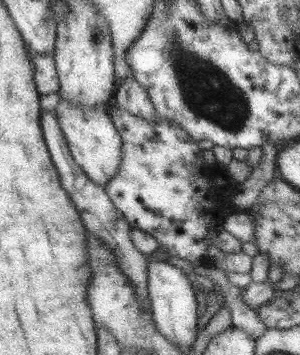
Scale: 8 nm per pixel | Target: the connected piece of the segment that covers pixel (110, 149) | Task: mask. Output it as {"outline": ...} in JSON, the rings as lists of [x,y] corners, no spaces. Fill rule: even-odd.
{"outline":[[[60,99],[55,111],[77,165],[83,169],[91,181],[104,188],[107,187],[107,184],[117,175],[123,157],[123,141],[107,109],[103,107],[87,109],[82,105],[72,105]]]}

